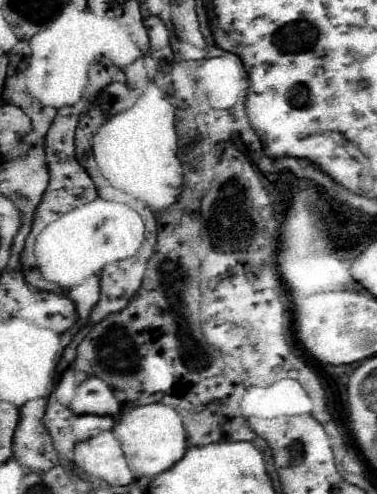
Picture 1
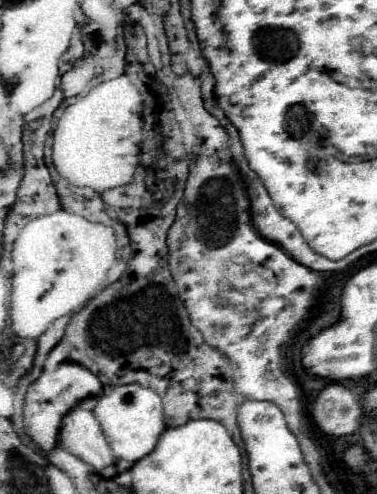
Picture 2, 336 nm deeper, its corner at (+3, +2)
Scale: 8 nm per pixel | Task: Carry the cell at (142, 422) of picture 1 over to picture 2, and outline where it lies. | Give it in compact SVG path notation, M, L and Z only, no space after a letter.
M138 383L110 387L106 393L98 395L98 401L92 413L98 419L104 435L108 437L114 457L130 463L136 463L138 459L146 457L154 449L162 431L166 429L160 395Z

